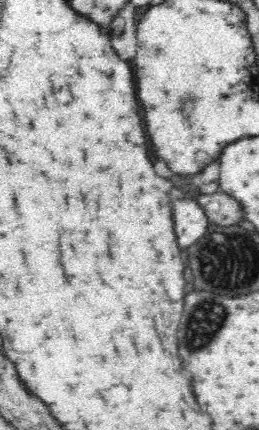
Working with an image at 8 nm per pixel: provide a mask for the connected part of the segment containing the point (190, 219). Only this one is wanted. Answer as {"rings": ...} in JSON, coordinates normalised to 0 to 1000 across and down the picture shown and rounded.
{"rings":[[[737,456],[668,470],[668,514],[687,574],[718,579],[799,542],[807,514]]]}

